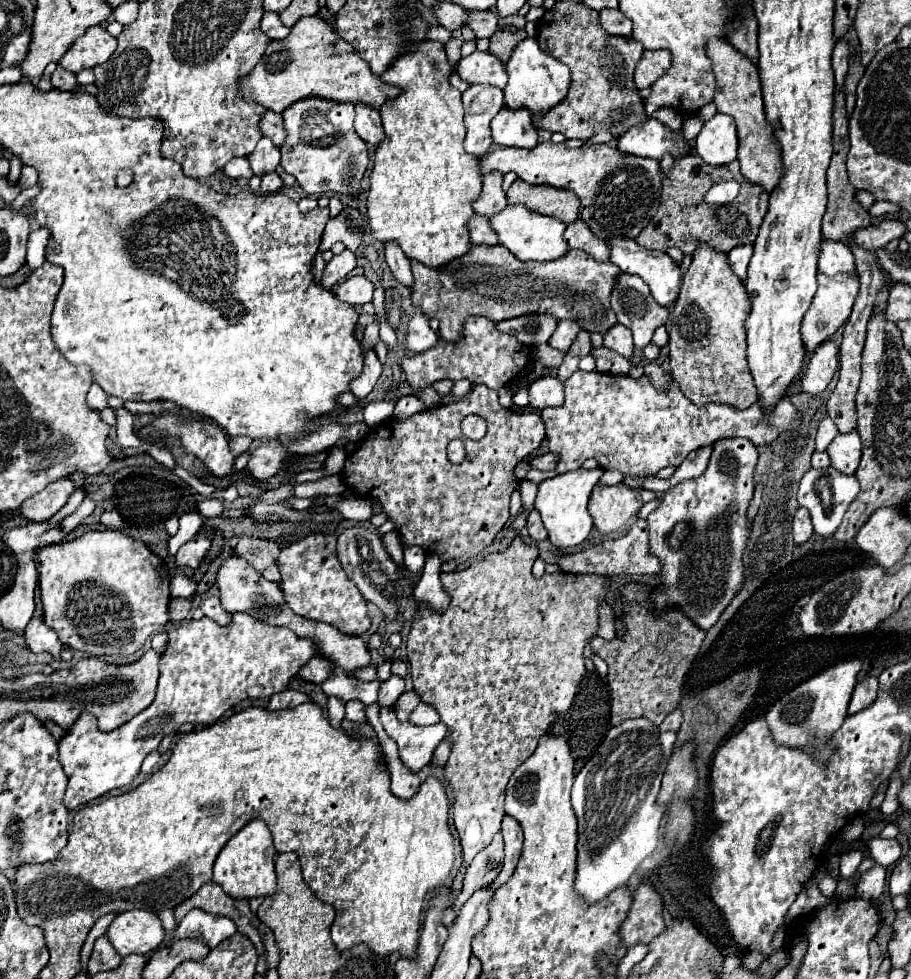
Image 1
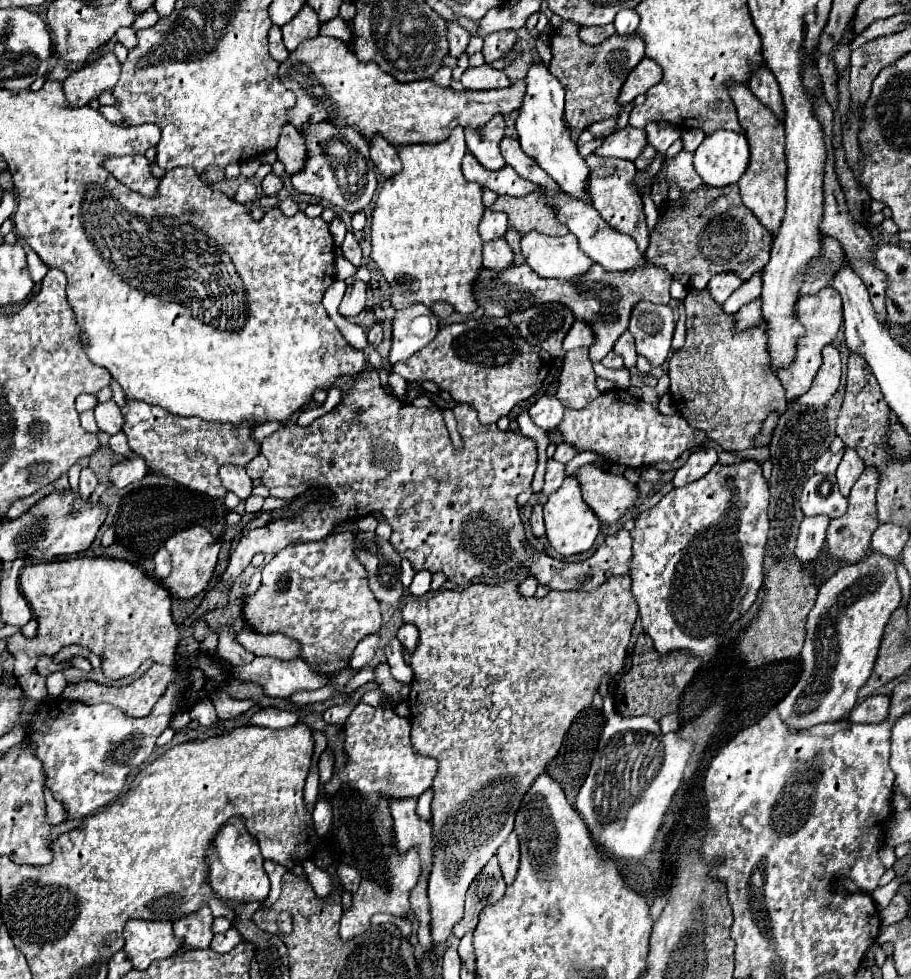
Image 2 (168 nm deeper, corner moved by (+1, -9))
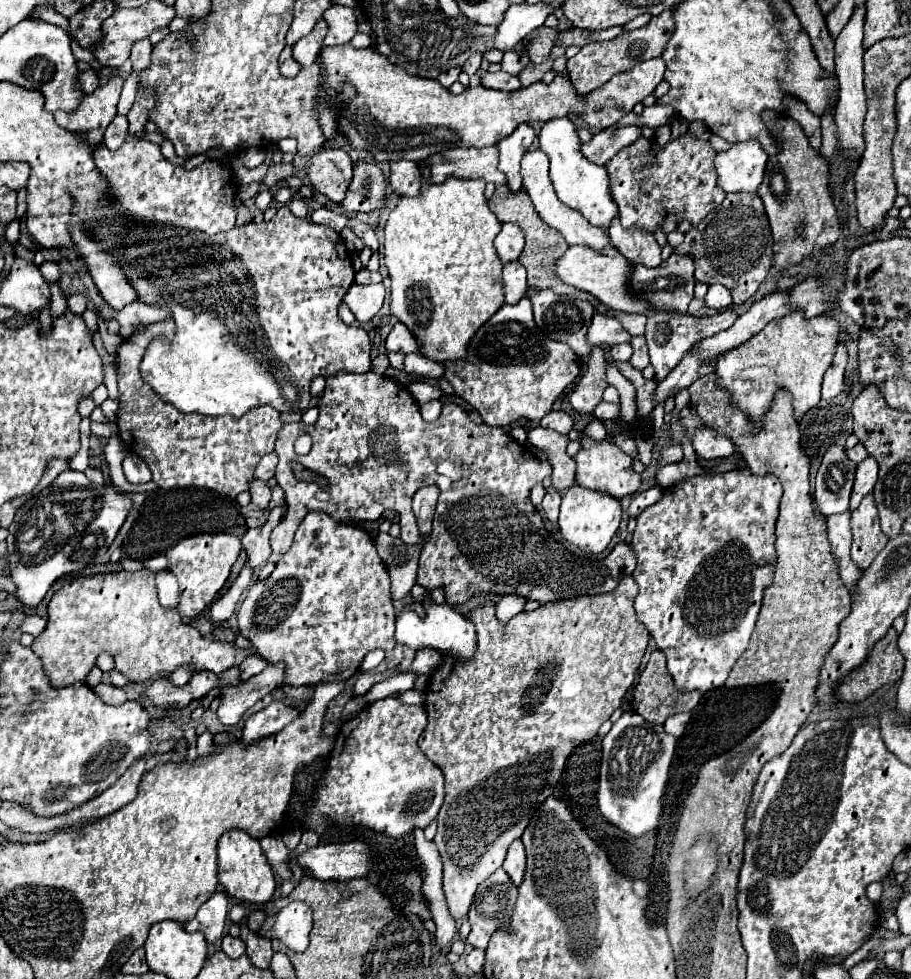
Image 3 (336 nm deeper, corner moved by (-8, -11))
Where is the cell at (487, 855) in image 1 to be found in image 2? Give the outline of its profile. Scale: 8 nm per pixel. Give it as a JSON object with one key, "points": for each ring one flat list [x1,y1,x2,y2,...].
{"points":[[491,857,491,861,483,867,483,871,475,877,467,891,465,899,465,917,453,927,455,937,463,937,467,931,473,931,479,921,479,913,497,903,505,895,505,881,497,863,497,857]]}

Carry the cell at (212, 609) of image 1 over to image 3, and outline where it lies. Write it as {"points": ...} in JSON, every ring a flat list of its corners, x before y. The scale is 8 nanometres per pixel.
{"points":[[256,655,256,659,244,659,244,663,240,665,240,677,242,679,250,679,252,675,260,673,266,665,268,665,268,661,262,659,260,655]]}

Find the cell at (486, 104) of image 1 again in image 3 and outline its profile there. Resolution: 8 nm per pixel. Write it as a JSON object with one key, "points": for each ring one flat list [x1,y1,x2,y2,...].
{"points":[[526,123,518,125,516,131,508,137,504,137,500,143,496,143,496,149,500,153,498,157,498,169,508,177,508,187,512,191,522,189,522,177,520,177,520,159,532,145,536,133]]}

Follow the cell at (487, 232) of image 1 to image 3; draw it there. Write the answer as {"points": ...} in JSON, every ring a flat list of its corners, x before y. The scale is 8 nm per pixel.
{"points":[[510,261,502,269,502,285,506,303,518,303,528,289,526,283,526,269,518,261]]}

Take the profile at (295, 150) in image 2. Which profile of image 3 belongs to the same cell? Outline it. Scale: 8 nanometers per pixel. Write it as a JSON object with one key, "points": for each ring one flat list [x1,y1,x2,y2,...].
{"points":[[322,147,308,159,306,177,310,179,314,191,322,193,334,203,340,203,352,179,352,161,342,149]]}

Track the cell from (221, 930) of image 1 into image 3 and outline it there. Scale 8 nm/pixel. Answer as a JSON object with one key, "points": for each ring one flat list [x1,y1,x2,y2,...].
{"points":[[226,935,222,939,222,951,230,957,230,959,238,959,240,955,246,953,246,945,240,937,232,937,232,935]]}

